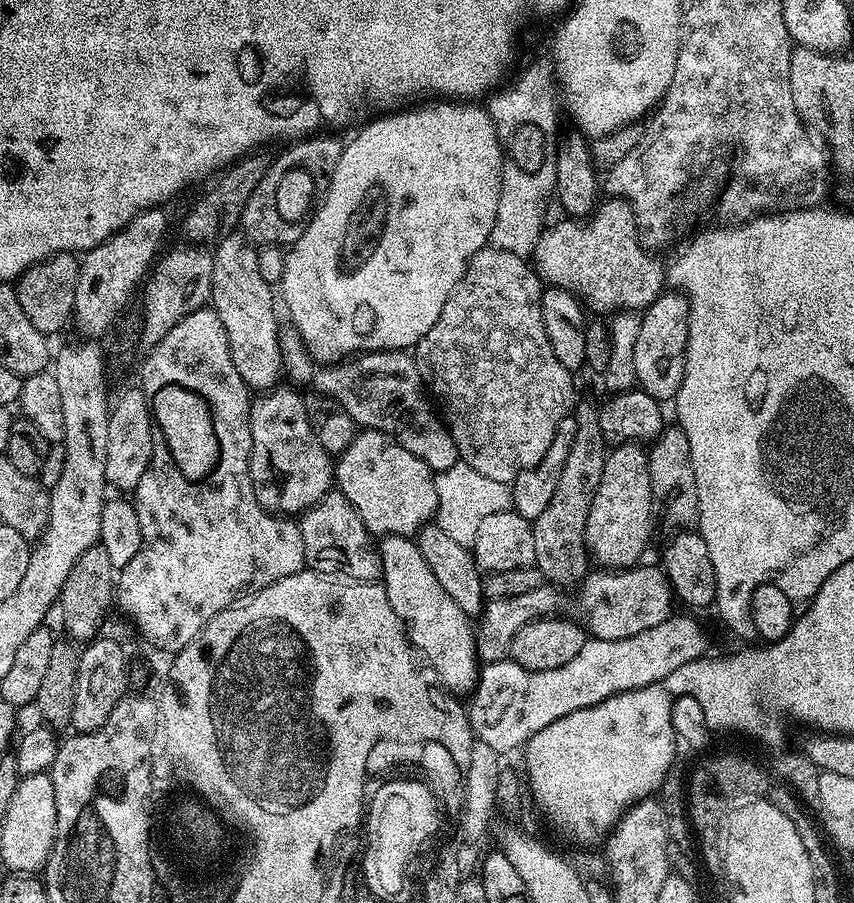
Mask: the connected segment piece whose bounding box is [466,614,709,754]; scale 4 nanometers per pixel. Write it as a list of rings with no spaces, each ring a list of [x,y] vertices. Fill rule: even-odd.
[[[674,614],[657,626],[644,630],[638,634],[624,639],[598,639],[591,637],[585,639],[582,649],[574,654],[570,661],[563,666],[556,666],[553,670],[526,670],[524,666],[514,663],[511,658],[499,660],[496,663],[484,664],[477,675],[477,681],[469,695],[466,711],[471,723],[475,739],[485,742],[496,752],[507,754],[514,749],[523,747],[528,740],[538,732],[545,729],[552,721],[573,713],[574,710],[585,709],[586,706],[597,705],[618,692],[628,692],[630,689],[650,685],[686,662],[700,659],[707,653],[708,640],[701,626],[688,616]]]

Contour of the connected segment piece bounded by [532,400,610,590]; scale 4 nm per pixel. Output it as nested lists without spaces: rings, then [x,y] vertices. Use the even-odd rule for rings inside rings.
[[[588,400],[581,404],[579,401],[575,405],[574,415],[574,442],[570,442],[570,454],[566,454],[566,462],[558,474],[554,498],[550,498],[550,506],[546,506],[546,510],[542,510],[542,514],[538,514],[538,518],[532,521],[536,559],[534,567],[544,575],[547,583],[564,590],[579,585],[590,571],[590,557],[584,541],[586,518],[590,514],[594,490],[598,490],[598,482],[602,480],[602,466],[606,466],[610,451],[609,445],[604,443],[597,405],[592,405]]]

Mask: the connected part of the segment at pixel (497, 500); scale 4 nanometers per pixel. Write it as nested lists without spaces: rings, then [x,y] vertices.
[[[457,462],[450,470],[435,473],[438,490],[438,506],[434,523],[454,542],[471,549],[474,537],[478,535],[478,525],[490,514],[502,514],[512,508],[512,489],[502,482],[494,482],[494,478],[486,478],[486,474],[478,474],[474,466]]]

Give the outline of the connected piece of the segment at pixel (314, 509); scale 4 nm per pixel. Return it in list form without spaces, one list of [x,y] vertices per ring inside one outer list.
[[[333,490],[322,497],[314,506],[310,506],[298,520],[304,547],[304,562],[311,571],[329,578],[343,578],[348,582],[376,582],[383,577],[382,558],[377,541],[371,532],[366,530],[362,518],[358,518],[358,510],[350,506],[350,502],[338,490]]]

